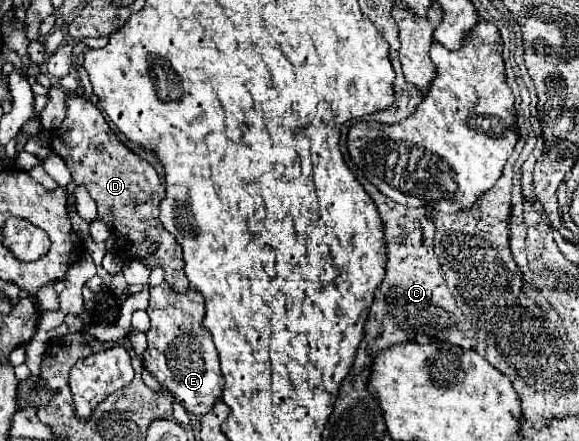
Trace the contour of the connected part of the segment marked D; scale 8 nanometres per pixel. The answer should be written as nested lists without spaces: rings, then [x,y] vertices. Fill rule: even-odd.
[[[70,95],[68,97],[68,113],[66,119],[62,121],[62,125],[54,131],[50,131],[50,145],[52,149],[66,161],[74,181],[78,185],[86,185],[90,197],[96,201],[98,205],[98,217],[110,227],[110,231],[114,235],[120,237],[122,241],[122,249],[124,253],[130,255],[130,259],[140,257],[138,261],[142,265],[146,265],[148,269],[152,269],[154,265],[160,265],[164,269],[164,279],[170,285],[170,289],[174,293],[186,293],[190,289],[190,283],[184,275],[184,261],[182,261],[182,253],[180,253],[180,245],[176,243],[176,239],[160,225],[158,219],[158,205],[164,199],[164,183],[158,177],[156,169],[144,161],[138,153],[134,153],[132,149],[128,149],[124,143],[120,143],[120,139],[114,135],[114,131],[110,129],[108,121],[104,119],[102,111],[92,105],[90,101],[82,101],[78,95]],[[156,245],[154,253],[148,253],[150,247]]]

